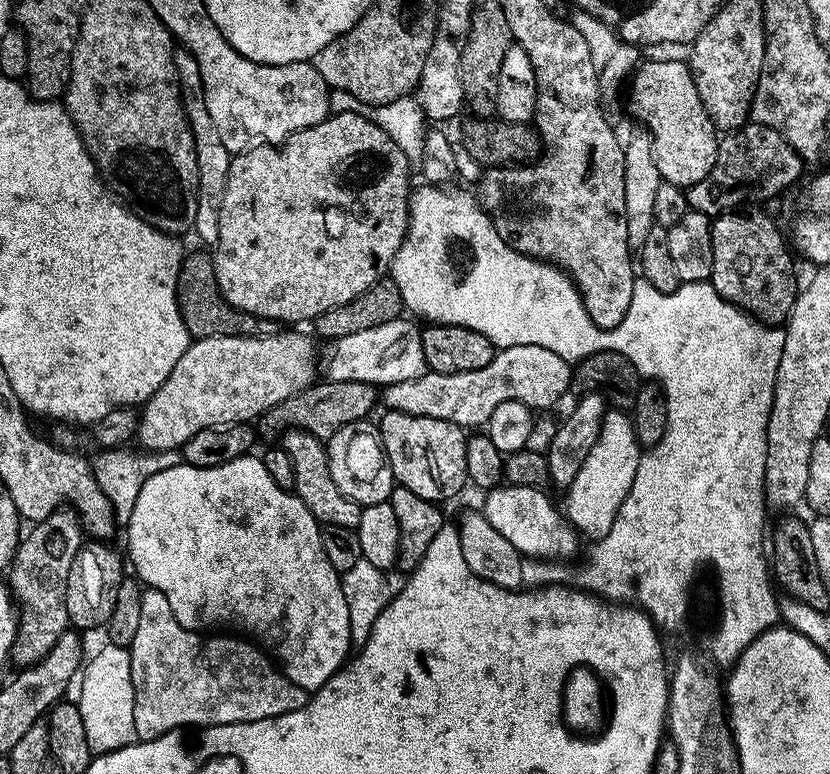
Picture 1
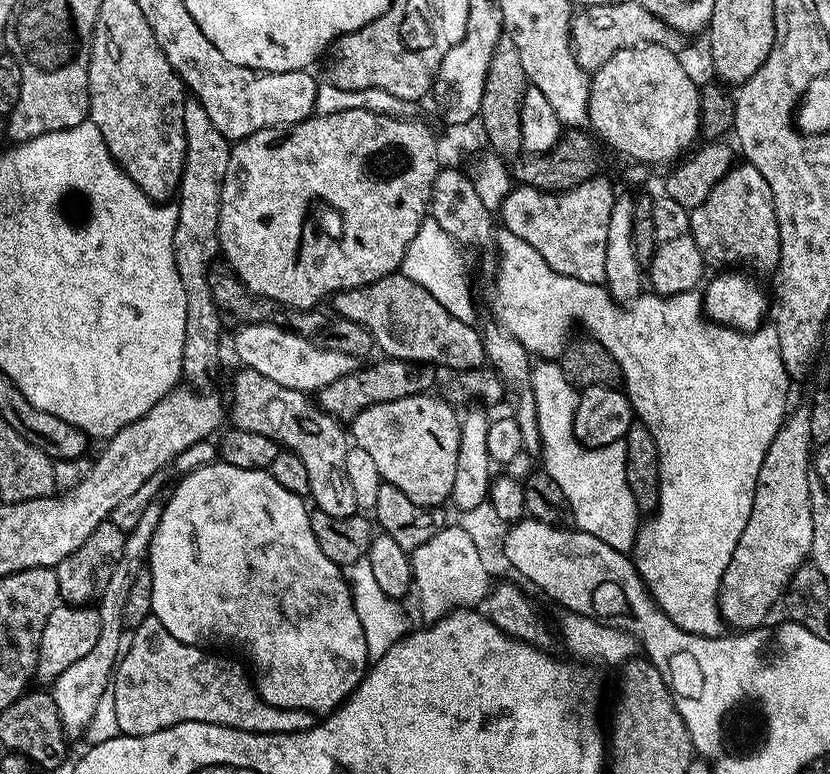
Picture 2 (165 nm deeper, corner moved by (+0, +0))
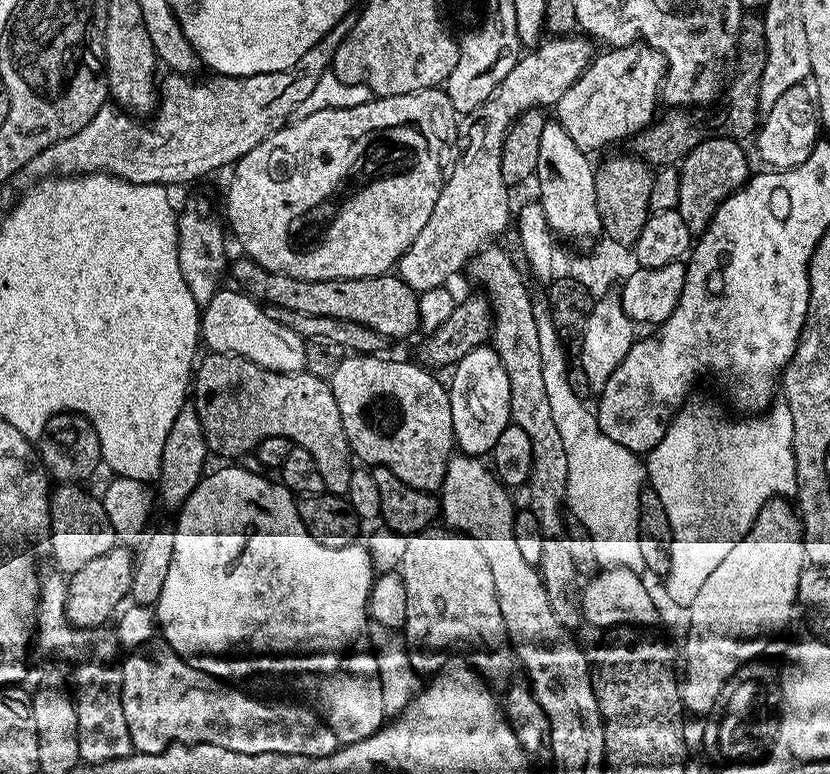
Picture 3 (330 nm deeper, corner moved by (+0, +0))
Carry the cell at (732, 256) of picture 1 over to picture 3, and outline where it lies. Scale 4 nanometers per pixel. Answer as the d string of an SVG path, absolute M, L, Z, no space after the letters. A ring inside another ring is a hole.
M709 136L701 139L700 143L694 145L693 148L685 151L678 165L680 189L678 190L678 202L675 209L682 214L686 226L693 234L705 232L720 203L747 182L750 169L748 169L748 156L744 153L744 147L745 145L741 141L734 140L730 136Z

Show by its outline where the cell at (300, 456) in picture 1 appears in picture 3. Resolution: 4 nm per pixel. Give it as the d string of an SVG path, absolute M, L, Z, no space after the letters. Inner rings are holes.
M209 351L207 355L194 368L194 407L198 422L202 422L209 453L240 456L243 452L255 450L262 438L281 436L291 440L295 447L305 448L314 454L314 462L318 462L318 470L322 470L325 492L347 497L354 457L352 449L348 447L346 430L342 430L342 414L338 414L338 402L334 402L331 383L319 376L311 376L307 370L275 372L241 356L228 356L225 352L214 351Z

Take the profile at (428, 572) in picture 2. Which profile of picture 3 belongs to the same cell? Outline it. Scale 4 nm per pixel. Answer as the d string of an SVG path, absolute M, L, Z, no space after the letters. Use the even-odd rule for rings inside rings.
M425 530L409 536L398 569L401 578L406 582L406 622L402 629L402 640L407 647L412 668L417 674L435 673L438 668L436 655L461 644L464 648L473 648L476 651L474 664L485 681L507 681L512 664L514 668L514 649L508 638L506 622L502 618L502 606L498 606L490 562L486 562L486 554L482 554L482 546L478 546L474 537L455 530L436 531Z

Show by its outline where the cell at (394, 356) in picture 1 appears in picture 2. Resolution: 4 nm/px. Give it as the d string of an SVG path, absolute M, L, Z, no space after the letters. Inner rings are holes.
M246 324L237 327L235 332L236 356L241 360L239 363L243 367L258 370L258 374L270 378L270 382L278 382L278 386L286 386L290 390L319 393L322 386L338 382L338 378L355 372L358 367L357 357L321 348L309 337L280 328L277 324Z

